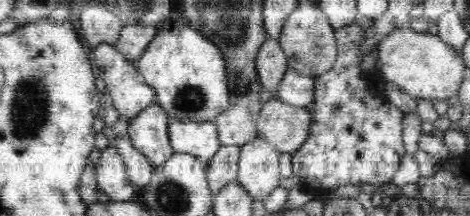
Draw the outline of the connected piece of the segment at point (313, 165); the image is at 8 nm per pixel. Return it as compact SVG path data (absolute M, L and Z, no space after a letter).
M355 23L346 27L335 28L338 54L329 71L315 77L315 94L311 107L311 127L305 143L292 153L293 175L297 176L300 187L311 195L328 193L341 185L362 185L369 183L376 186L392 183L395 171L405 156L405 144L402 140L404 111L393 106L383 95L371 94L368 87L370 74L363 73L359 64L363 57L362 41L364 28Z

